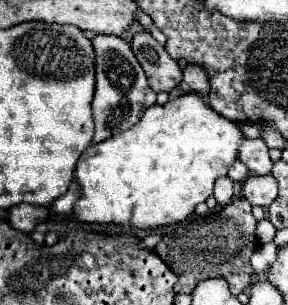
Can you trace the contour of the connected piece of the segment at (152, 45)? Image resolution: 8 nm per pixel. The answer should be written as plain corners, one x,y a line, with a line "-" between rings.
149,32
135,34
131,40
131,50
155,92
169,92
181,84
183,74
179,64
169,58
167,50

